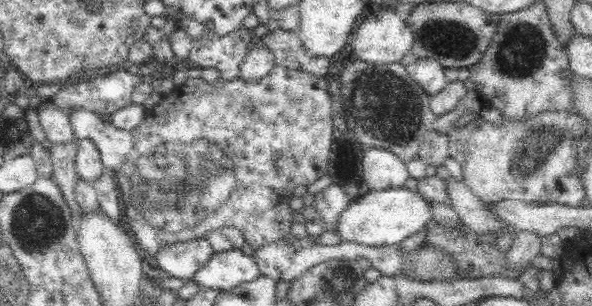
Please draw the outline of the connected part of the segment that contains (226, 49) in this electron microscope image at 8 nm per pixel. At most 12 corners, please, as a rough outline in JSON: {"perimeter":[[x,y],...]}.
{"perimeter":[[245,27],[223,36],[204,29],[188,57],[201,69],[239,79],[254,40]]}

